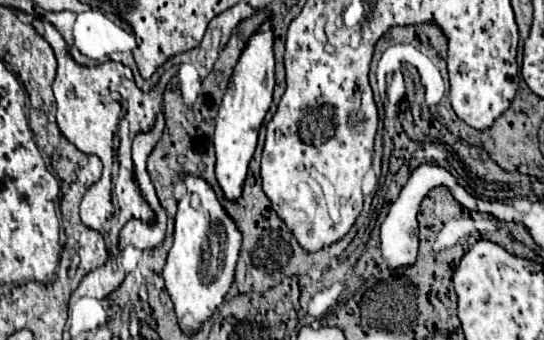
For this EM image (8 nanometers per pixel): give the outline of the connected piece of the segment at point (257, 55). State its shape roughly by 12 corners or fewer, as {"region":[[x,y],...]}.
{"region":[[267,21],[217,113],[215,175],[241,197],[275,85]]}

